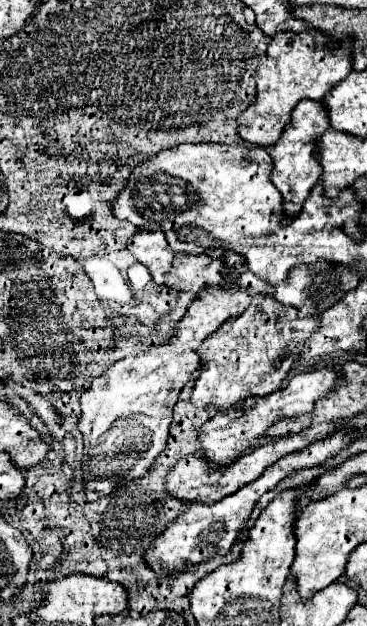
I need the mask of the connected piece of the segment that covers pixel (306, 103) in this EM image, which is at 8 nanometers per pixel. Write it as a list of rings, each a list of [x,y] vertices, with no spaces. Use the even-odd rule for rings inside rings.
[[[304,99],[300,101],[300,105],[296,105],[296,109],[292,111],[292,119],[290,125],[284,129],[280,141],[276,143],[274,151],[270,153],[272,161],[274,161],[274,169],[272,169],[272,183],[278,187],[278,191],[282,193],[284,199],[284,213],[288,213],[288,217],[292,217],[294,213],[300,213],[302,203],[306,201],[310,189],[316,185],[316,181],[320,179],[322,173],[322,165],[316,159],[316,141],[318,137],[330,129],[330,117],[326,113],[326,107],[320,101],[312,101],[312,99]]]

